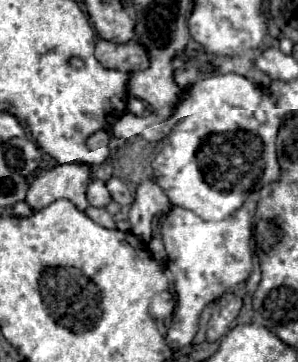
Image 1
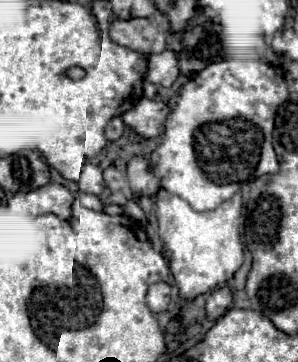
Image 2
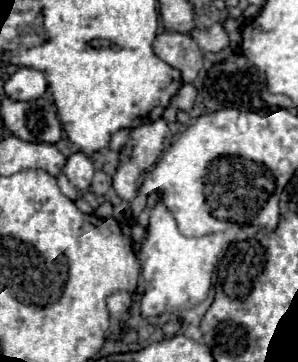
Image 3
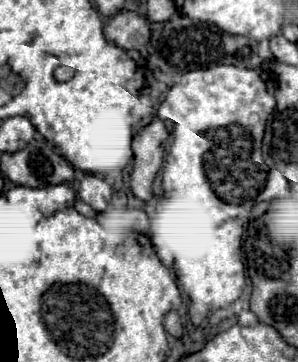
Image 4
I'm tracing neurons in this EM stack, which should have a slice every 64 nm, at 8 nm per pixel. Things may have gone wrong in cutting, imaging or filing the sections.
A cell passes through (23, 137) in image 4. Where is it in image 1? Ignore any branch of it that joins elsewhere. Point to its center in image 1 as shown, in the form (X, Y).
(1, 127)

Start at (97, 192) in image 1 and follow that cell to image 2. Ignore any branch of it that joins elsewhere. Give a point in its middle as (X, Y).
(91, 180)

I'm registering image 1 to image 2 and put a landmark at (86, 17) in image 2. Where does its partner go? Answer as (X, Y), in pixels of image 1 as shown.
(80, 6)

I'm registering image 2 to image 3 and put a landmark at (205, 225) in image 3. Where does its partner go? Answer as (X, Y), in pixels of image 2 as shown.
(213, 196)

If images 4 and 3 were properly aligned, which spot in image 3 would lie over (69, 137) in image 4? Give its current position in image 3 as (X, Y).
(74, 107)

